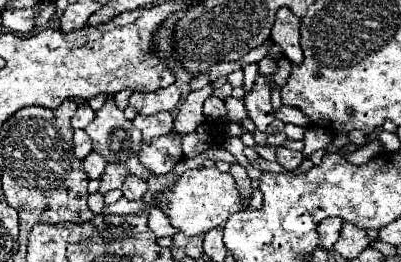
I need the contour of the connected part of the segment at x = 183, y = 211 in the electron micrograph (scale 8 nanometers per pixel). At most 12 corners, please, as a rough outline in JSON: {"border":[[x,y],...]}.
{"border":[[185,171],[157,195],[189,237],[247,209],[231,173]]}

